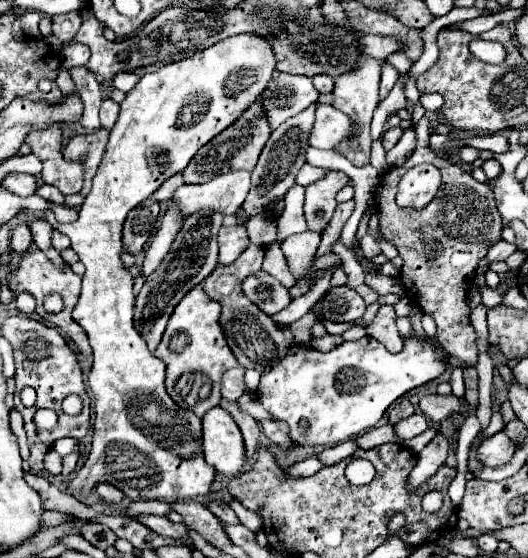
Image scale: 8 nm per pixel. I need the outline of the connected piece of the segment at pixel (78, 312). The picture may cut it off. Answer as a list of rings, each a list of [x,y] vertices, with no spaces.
[[[236,34],[218,44],[196,52],[194,56],[162,66],[158,72],[144,74],[120,104],[120,114],[110,130],[104,158],[92,180],[92,190],[78,210],[78,220],[71,224],[59,224],[50,210],[40,211],[42,217],[54,228],[66,234],[72,242],[72,250],[86,266],[82,278],[82,294],[74,306],[72,318],[84,328],[94,350],[94,364],[88,374],[88,386],[94,396],[94,436],[92,450],[86,464],[74,472],[68,480],[70,494],[90,492],[98,482],[110,482],[122,490],[130,500],[196,500],[210,492],[216,470],[206,464],[202,454],[202,420],[182,410],[172,402],[164,386],[164,362],[158,360],[138,336],[132,320],[134,294],[132,274],[120,264],[122,252],[122,224],[126,214],[160,188],[164,180],[182,172],[192,156],[232,124],[256,96],[268,86],[276,68],[276,56],[272,42],[258,34]]]

